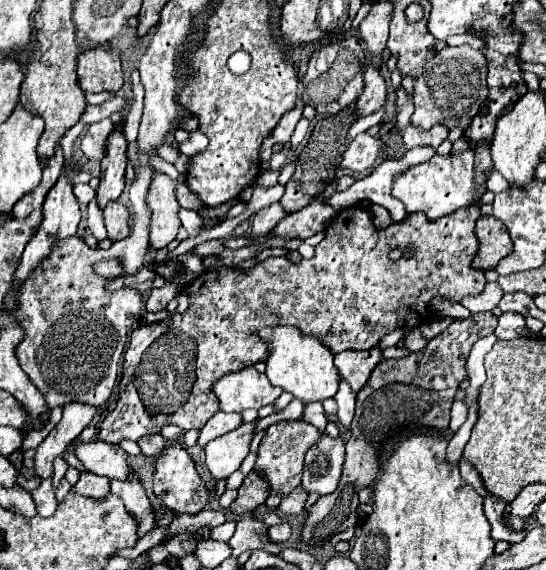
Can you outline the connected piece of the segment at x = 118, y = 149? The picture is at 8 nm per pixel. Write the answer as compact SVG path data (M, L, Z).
M114 127L106 143L106 157L102 159L100 187L96 193L100 209L104 209L106 203L116 201L124 189L124 173L126 173L126 161L128 161L126 149L128 149L128 141L124 137L124 127Z

